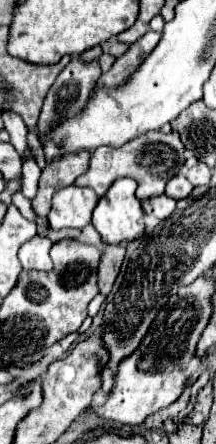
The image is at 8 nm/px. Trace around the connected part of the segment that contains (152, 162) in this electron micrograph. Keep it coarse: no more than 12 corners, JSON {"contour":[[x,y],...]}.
{"contour":[[143,133],[121,149],[99,147],[75,181],[103,197],[119,177],[137,199],[161,195],[183,165],[177,133]]}

